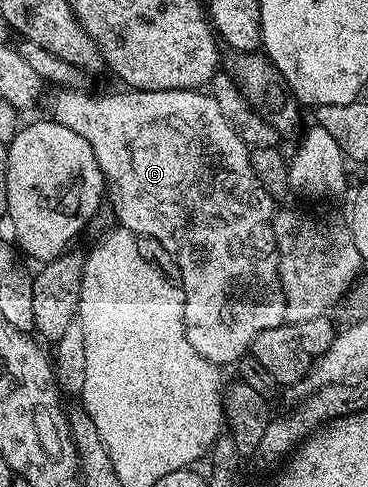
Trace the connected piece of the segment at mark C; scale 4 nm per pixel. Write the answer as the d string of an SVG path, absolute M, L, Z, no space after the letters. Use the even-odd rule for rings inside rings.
M189 88L156 92L122 91L115 92L112 96L86 96L87 92L83 90L60 91L59 105L53 112L54 119L58 120L61 126L69 126L73 134L81 134L81 138L85 138L85 142L93 146L93 154L97 158L97 166L103 171L106 187L110 195L111 192L115 195L115 216L119 219L116 221L135 233L136 237L148 236L149 239L156 240L175 259L175 264L179 267L178 283L183 294L183 325L189 338L189 346L193 346L193 350L197 350L197 354L204 356L210 364L234 365L250 353L251 344L263 330L273 330L287 319L283 287L279 281L279 251L271 225L273 197L263 189L261 182L257 182L257 174L253 174L249 146L235 133L225 114L221 114L221 106L217 106L217 102L206 91Z

